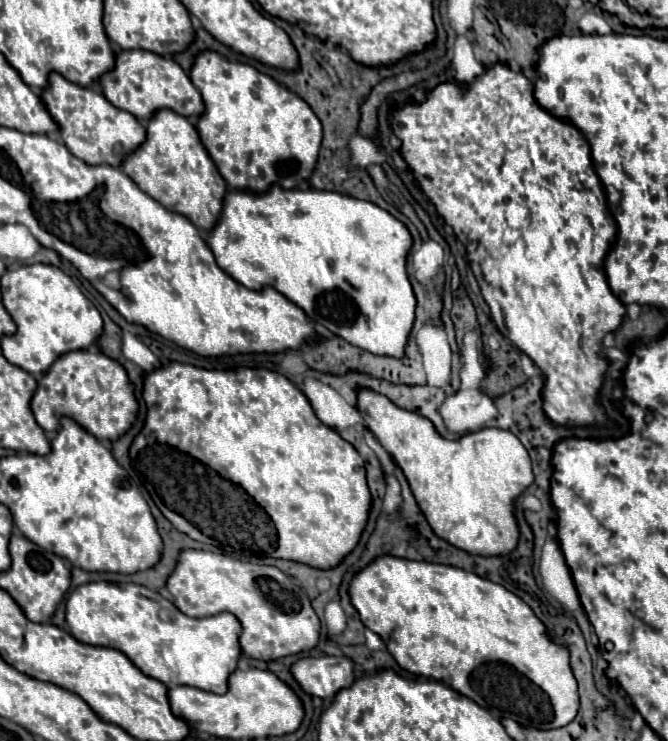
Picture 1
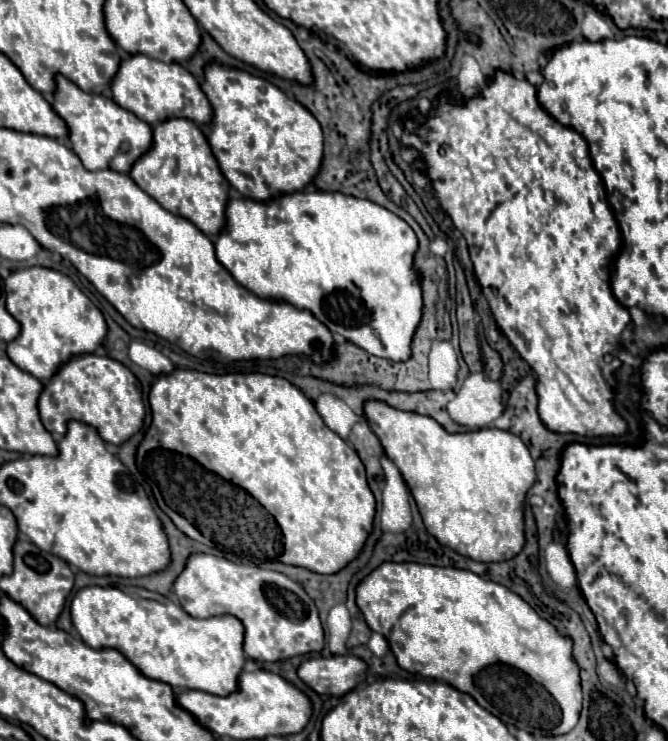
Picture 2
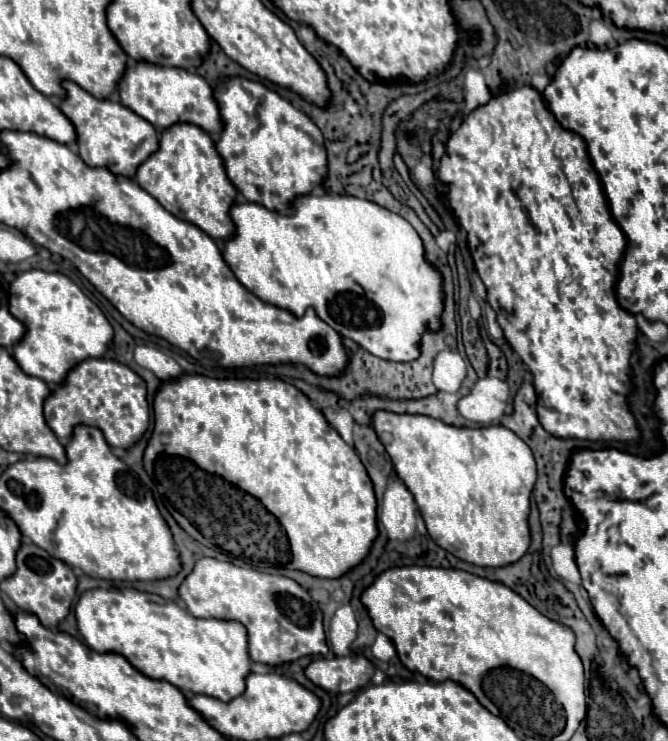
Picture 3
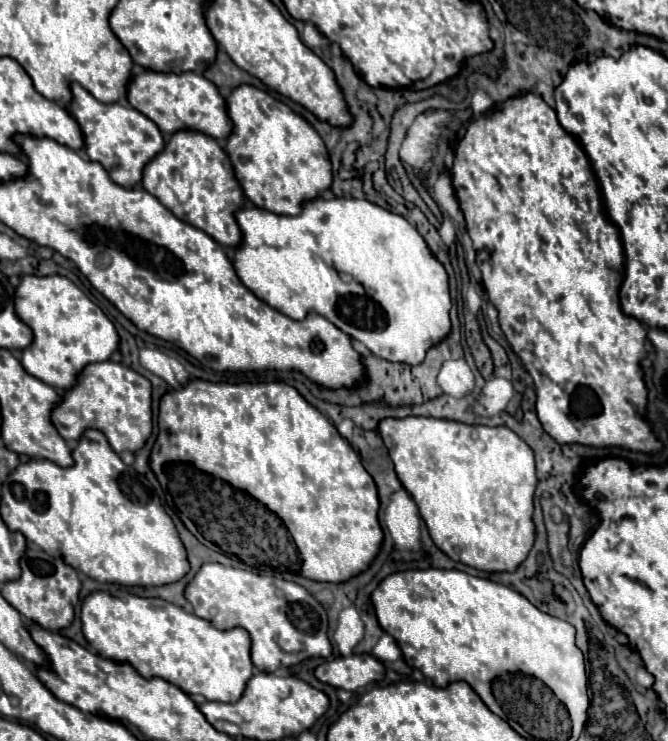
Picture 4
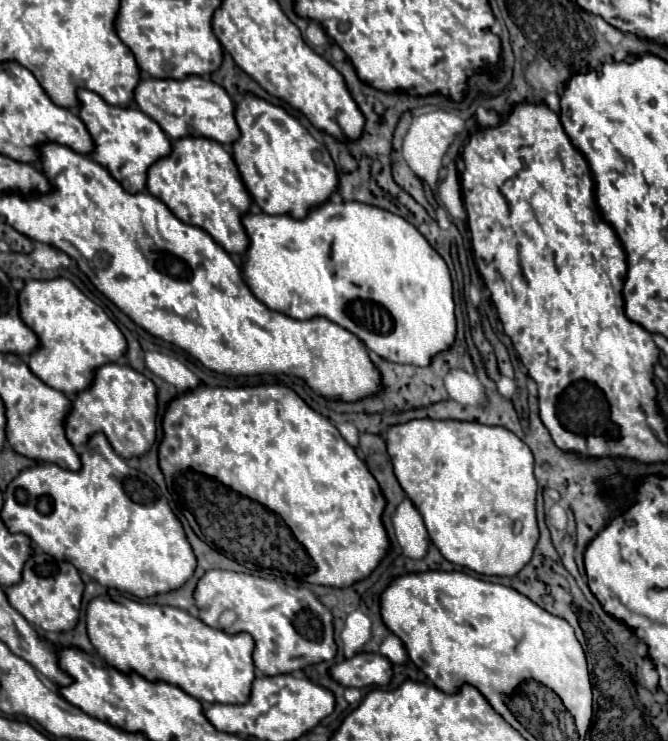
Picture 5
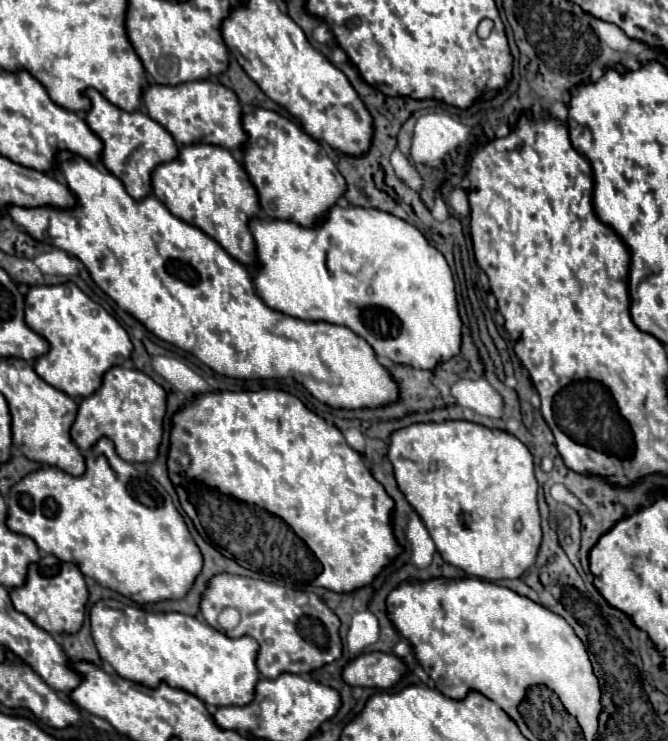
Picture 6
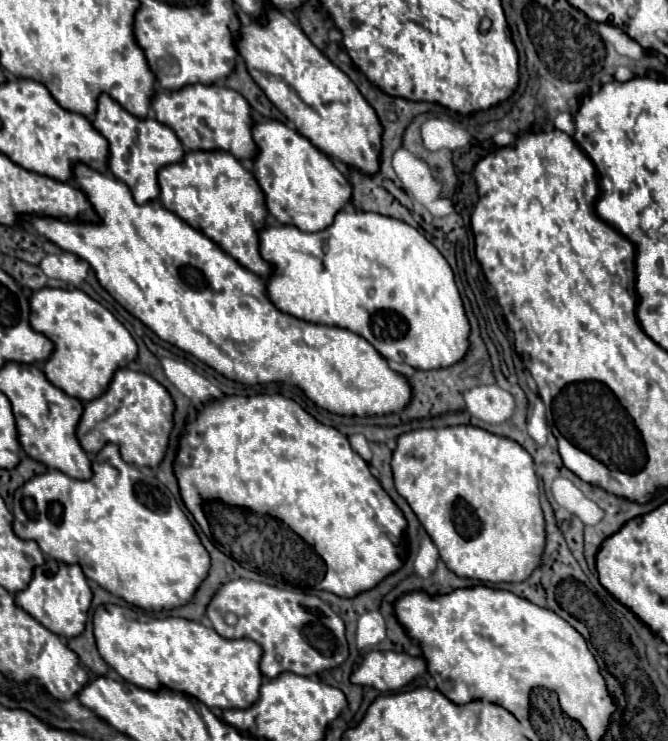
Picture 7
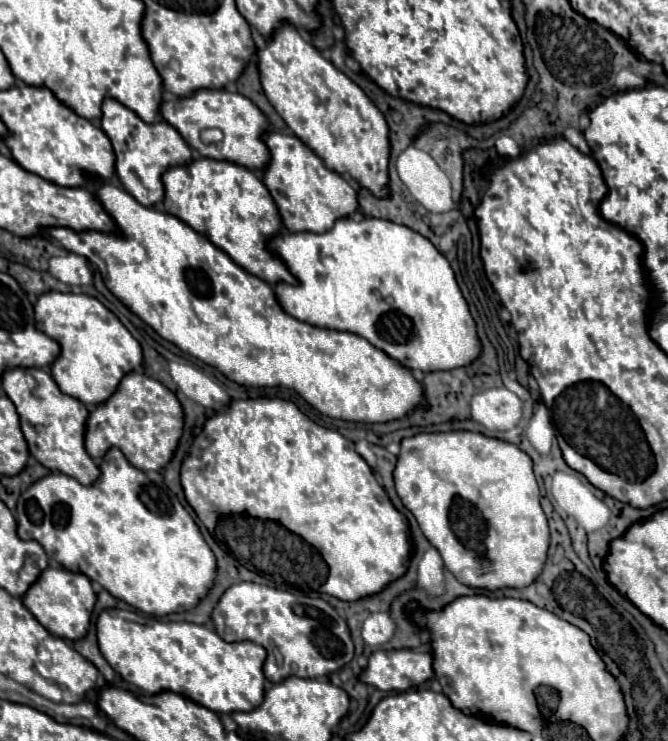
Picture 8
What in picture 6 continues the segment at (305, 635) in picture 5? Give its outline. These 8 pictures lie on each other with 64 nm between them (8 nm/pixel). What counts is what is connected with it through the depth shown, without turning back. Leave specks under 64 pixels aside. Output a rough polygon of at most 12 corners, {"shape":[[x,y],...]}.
{"shape":[[226,572],[200,614],[242,620],[260,674],[310,672],[342,656],[340,620],[314,592]]}

